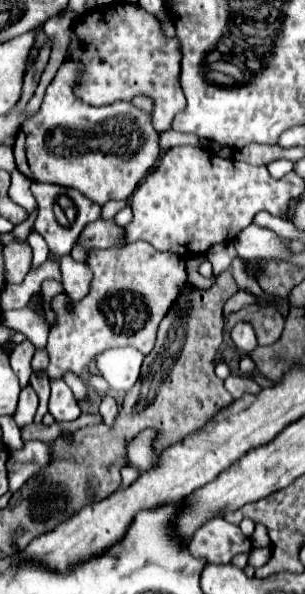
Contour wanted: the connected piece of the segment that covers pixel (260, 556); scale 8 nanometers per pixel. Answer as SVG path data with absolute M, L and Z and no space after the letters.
M265 546L265 548L255 548L255 550L249 554L249 562L247 562L247 564L259 568L259 566L263 566L269 558L271 558L271 548L269 548L269 546Z

